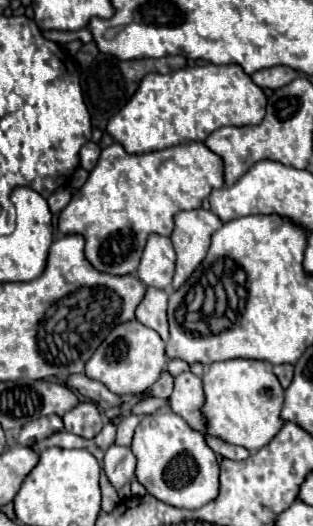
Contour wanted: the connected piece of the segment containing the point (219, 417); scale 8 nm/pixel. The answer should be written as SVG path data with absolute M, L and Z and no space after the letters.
M225 360L213 362L203 374L205 402L201 412L207 420L207 434L221 438L223 442L243 446L251 452L269 444L269 440L281 430L283 388L273 374L273 366L263 360Z

